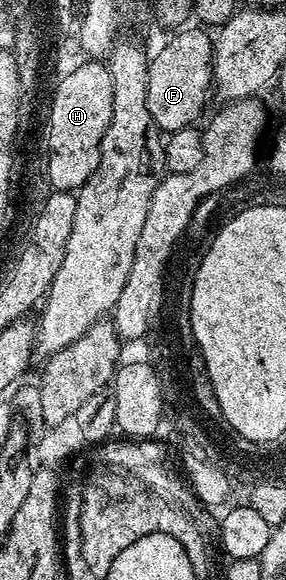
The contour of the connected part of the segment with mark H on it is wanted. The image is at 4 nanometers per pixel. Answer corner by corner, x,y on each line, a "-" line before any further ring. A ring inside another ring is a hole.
97,63
83,66
61,85
54,103
52,122
52,163
50,174
56,184
55,191
81,190
81,187
95,173
101,156
103,133
111,119
111,76

